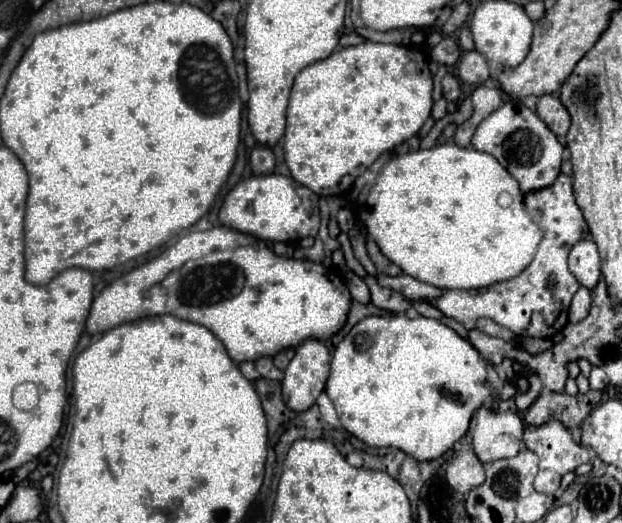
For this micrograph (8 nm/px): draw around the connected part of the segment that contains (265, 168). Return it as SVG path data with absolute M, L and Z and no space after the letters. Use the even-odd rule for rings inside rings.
M257 146L257 148L251 152L249 164L253 174L257 174L257 176L269 174L275 170L275 156L273 156L271 148Z

